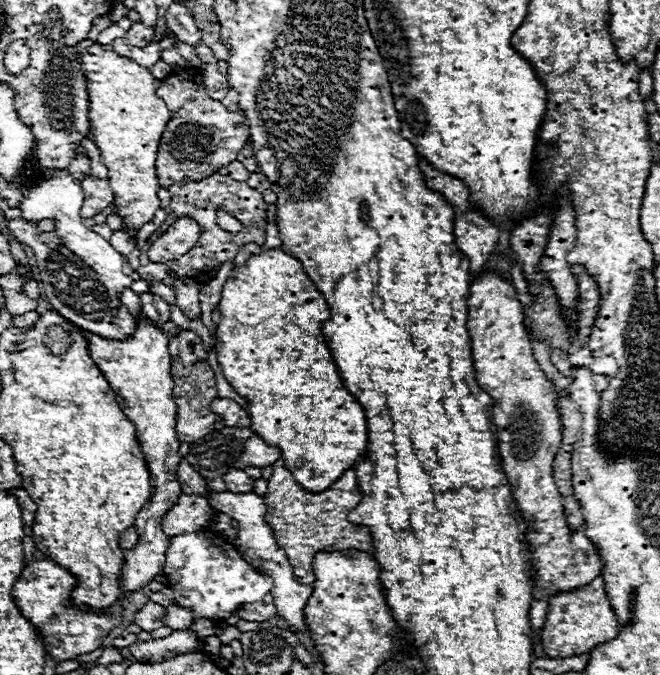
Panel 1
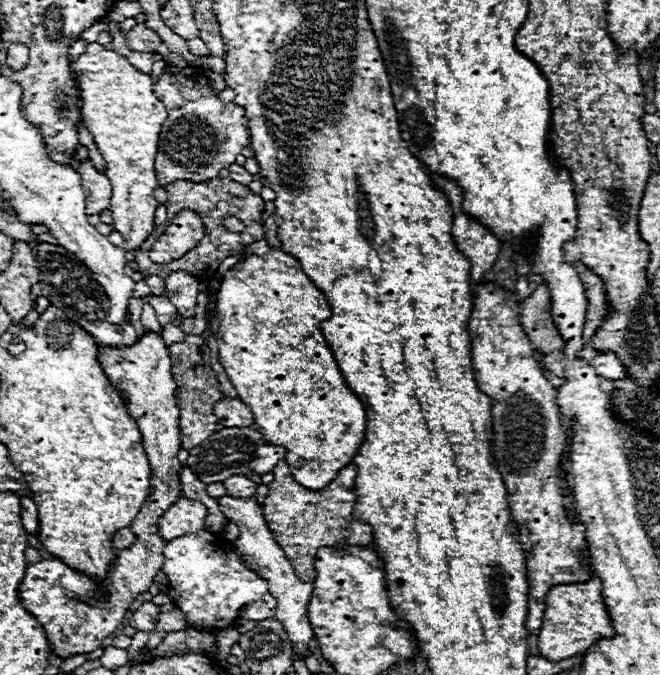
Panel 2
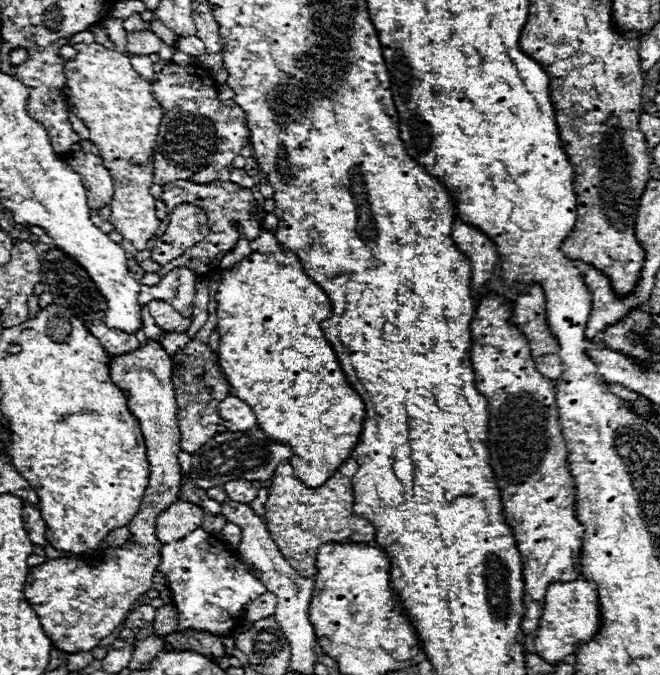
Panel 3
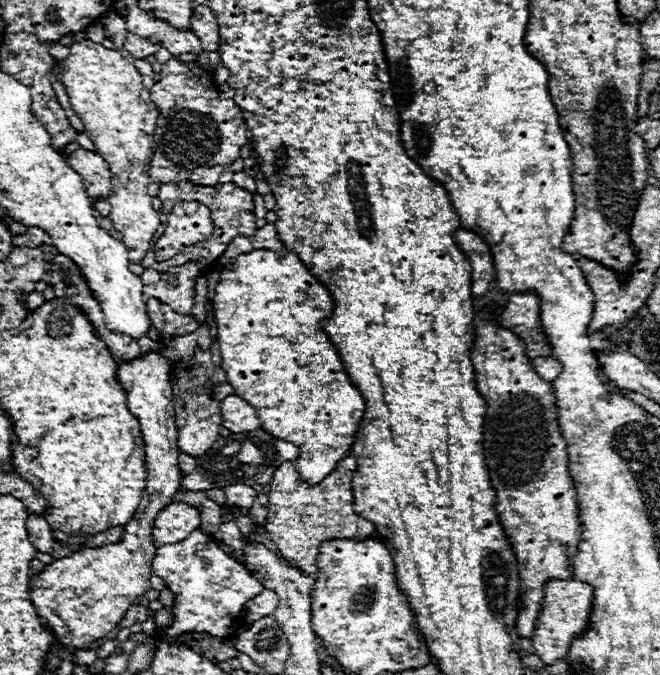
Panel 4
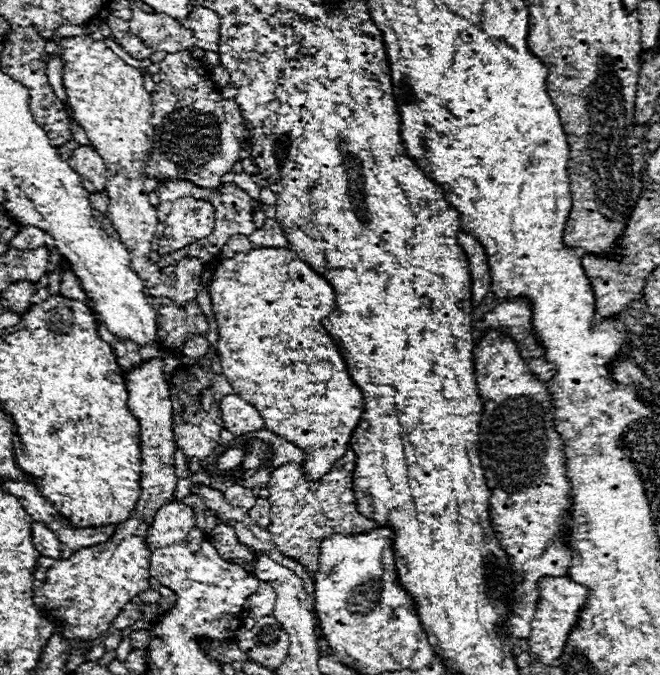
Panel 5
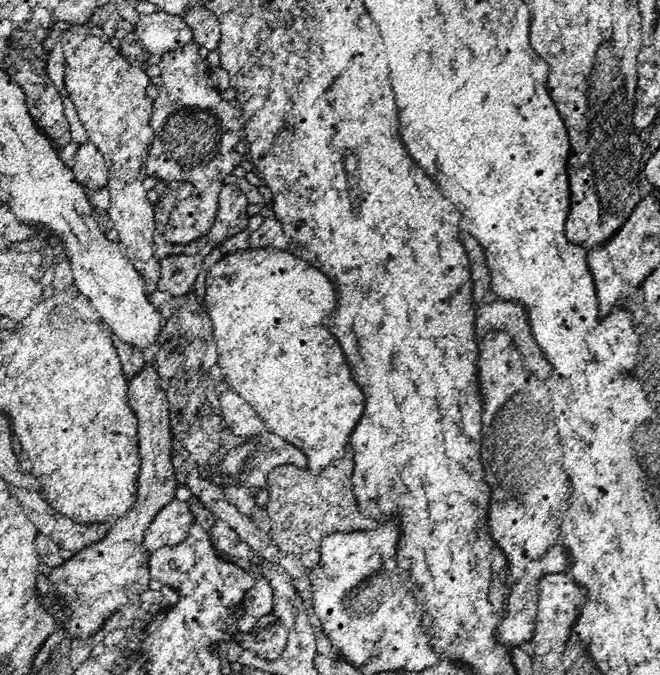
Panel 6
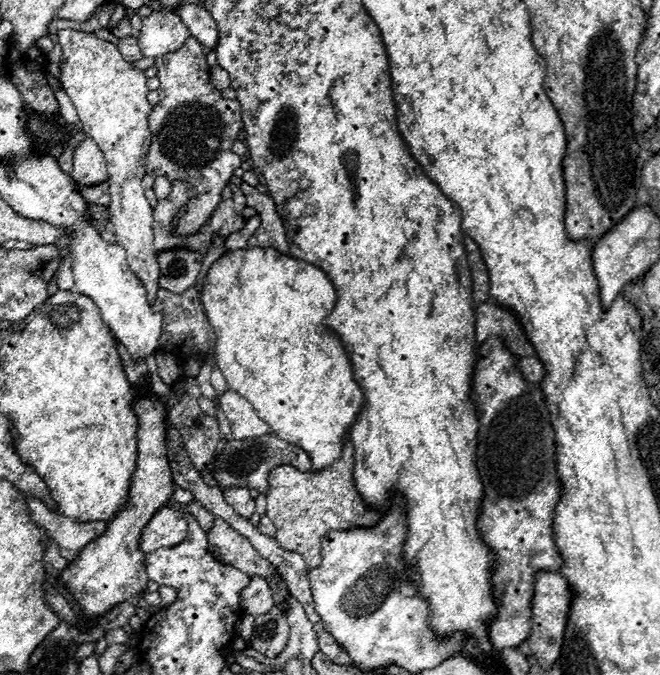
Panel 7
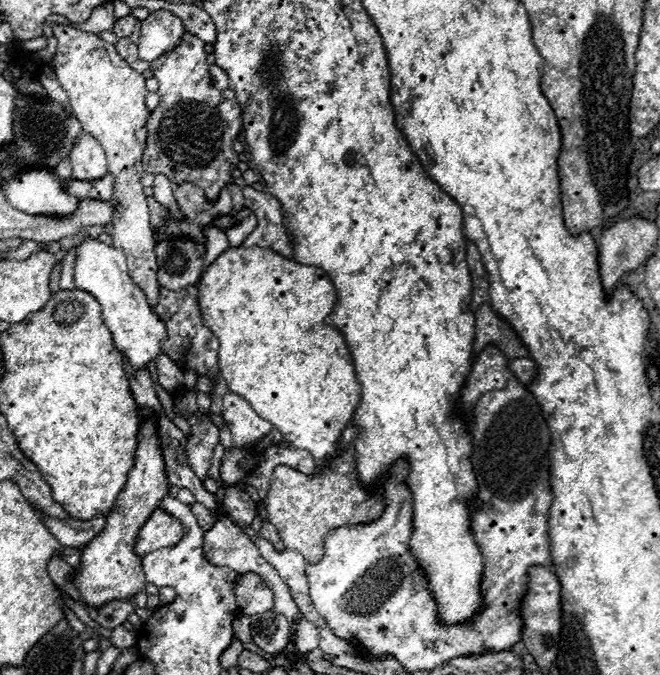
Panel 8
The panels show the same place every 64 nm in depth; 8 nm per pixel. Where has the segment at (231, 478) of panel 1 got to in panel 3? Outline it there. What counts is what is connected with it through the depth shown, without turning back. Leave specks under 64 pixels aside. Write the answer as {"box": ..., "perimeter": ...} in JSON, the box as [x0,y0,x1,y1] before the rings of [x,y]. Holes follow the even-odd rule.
{"box":[224,480,256,502],"perimeter":[[[232,480],[232,482],[224,484],[224,490],[226,490],[228,498],[232,498],[236,502],[252,502],[256,498],[256,488],[252,486],[252,482]]]}

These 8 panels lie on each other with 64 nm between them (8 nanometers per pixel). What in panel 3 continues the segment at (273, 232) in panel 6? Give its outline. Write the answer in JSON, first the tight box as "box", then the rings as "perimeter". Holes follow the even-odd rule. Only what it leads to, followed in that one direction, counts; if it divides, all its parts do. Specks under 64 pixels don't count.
{"box":[250,230,282,252],"perimeter":[[[260,230],[260,238],[252,240],[250,248],[252,248],[252,252],[274,252],[274,250],[280,250],[282,246],[278,244],[278,240],[272,232]]]}

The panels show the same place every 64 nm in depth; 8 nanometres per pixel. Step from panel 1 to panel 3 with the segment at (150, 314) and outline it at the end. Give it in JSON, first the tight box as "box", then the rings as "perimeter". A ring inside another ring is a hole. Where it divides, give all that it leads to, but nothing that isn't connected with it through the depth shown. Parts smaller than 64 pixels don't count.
{"box":[142,306,164,340],"perimeter":[[[142,306],[142,324],[144,324],[142,330],[144,330],[144,334],[146,334],[148,338],[154,338],[154,340],[160,340],[160,338],[162,338],[164,330],[158,328],[158,324],[152,320],[152,316],[150,316],[150,312],[148,312],[146,306]]]}

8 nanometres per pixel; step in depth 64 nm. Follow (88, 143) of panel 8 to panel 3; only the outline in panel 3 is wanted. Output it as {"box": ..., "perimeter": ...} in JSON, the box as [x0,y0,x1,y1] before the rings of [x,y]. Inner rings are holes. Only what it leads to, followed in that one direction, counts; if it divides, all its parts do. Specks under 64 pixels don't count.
{"box":[68,152,112,210],"perimeter":[[[72,152],[68,156],[68,162],[72,162],[72,168],[80,174],[80,178],[84,178],[90,210],[100,210],[102,206],[108,206],[112,200],[112,178],[104,168],[102,158],[94,154]]]}

